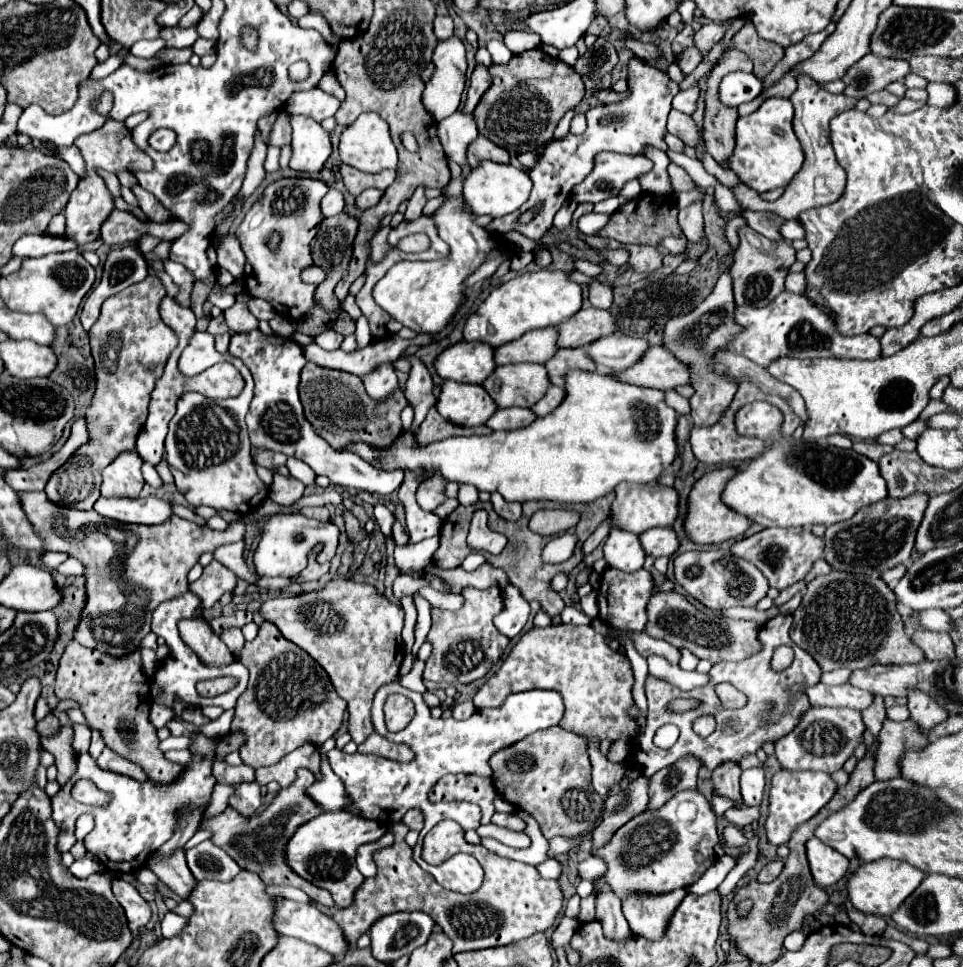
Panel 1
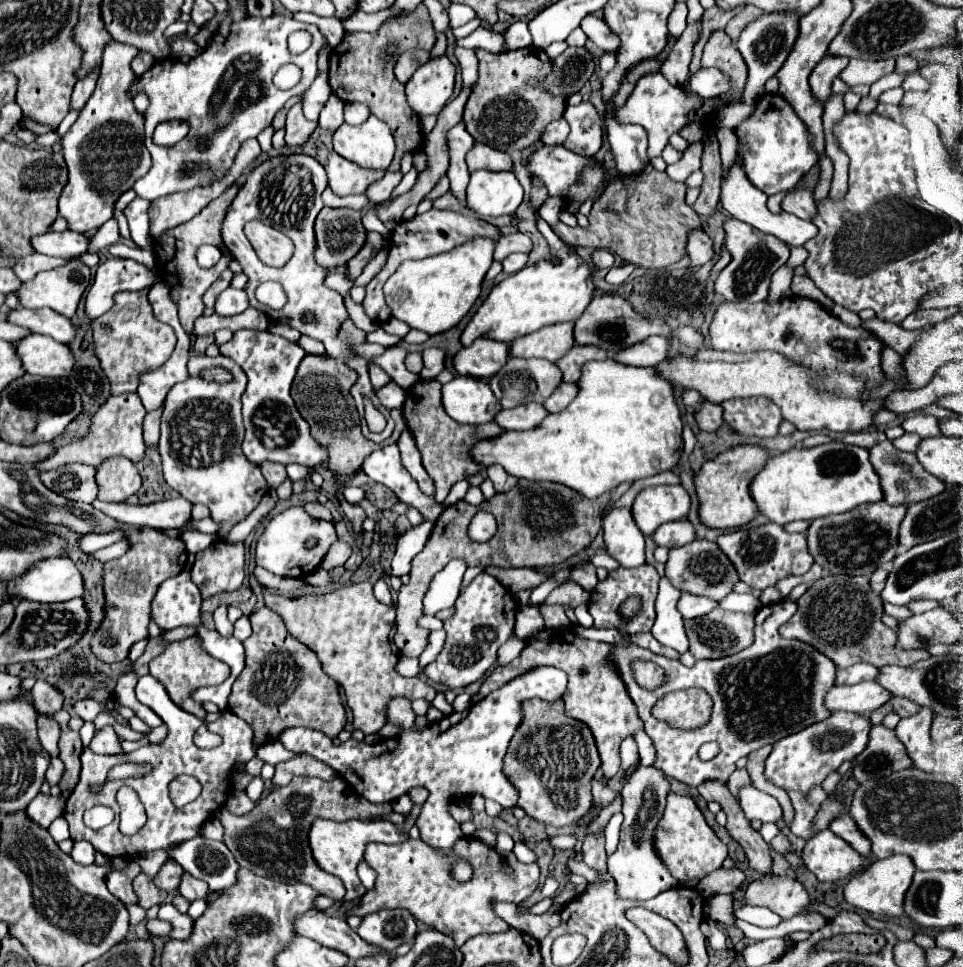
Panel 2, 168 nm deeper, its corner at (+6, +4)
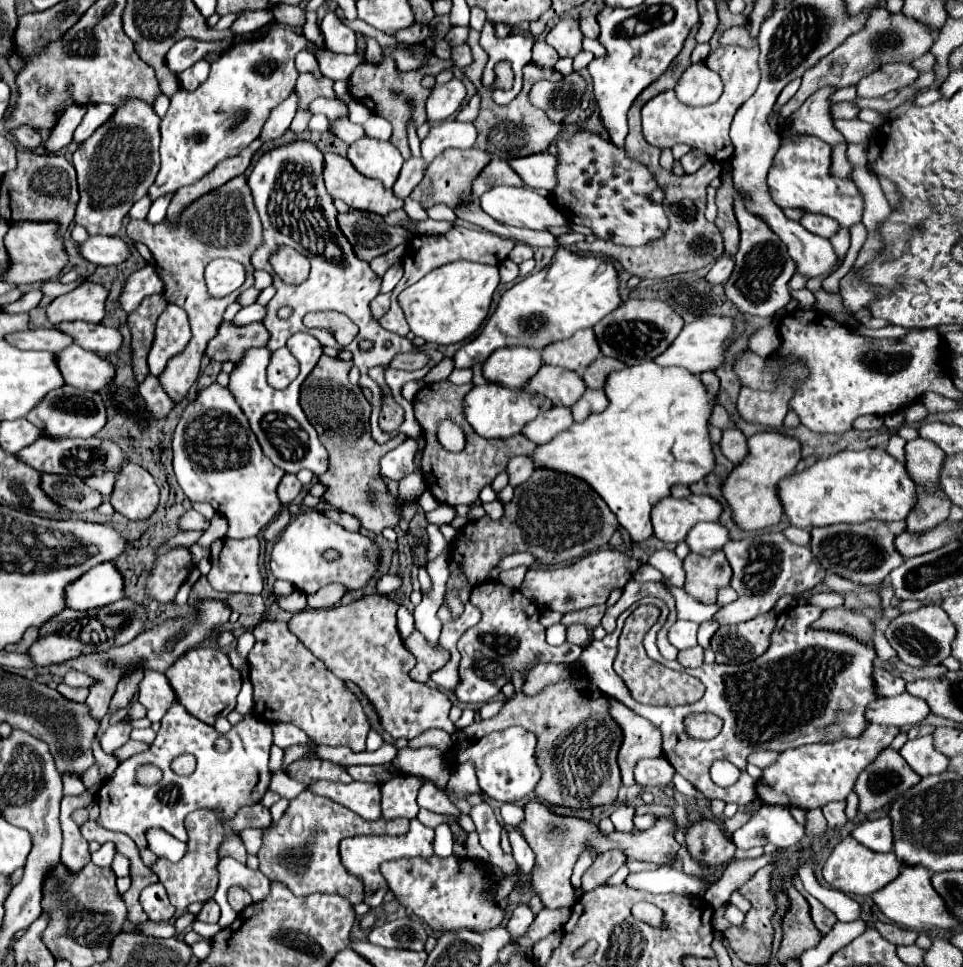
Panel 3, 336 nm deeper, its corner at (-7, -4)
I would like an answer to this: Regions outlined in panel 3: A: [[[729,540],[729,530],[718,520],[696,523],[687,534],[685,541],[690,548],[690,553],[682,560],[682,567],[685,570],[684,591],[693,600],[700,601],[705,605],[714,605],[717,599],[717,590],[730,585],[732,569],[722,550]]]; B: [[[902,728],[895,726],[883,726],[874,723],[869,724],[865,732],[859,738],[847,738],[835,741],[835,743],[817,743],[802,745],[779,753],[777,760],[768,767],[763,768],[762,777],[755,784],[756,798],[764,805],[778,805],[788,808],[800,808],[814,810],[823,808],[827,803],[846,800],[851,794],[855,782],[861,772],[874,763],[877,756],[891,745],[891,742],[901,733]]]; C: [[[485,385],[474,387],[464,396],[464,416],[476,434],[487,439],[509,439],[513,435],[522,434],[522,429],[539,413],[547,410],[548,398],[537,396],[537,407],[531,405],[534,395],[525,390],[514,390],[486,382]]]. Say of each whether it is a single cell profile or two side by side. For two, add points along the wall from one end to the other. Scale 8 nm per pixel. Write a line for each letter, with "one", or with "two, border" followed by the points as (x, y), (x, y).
A: two, border (721, 550), (716, 550), (709, 556), (698, 554), (694, 551), (690, 552)
B: one
C: one

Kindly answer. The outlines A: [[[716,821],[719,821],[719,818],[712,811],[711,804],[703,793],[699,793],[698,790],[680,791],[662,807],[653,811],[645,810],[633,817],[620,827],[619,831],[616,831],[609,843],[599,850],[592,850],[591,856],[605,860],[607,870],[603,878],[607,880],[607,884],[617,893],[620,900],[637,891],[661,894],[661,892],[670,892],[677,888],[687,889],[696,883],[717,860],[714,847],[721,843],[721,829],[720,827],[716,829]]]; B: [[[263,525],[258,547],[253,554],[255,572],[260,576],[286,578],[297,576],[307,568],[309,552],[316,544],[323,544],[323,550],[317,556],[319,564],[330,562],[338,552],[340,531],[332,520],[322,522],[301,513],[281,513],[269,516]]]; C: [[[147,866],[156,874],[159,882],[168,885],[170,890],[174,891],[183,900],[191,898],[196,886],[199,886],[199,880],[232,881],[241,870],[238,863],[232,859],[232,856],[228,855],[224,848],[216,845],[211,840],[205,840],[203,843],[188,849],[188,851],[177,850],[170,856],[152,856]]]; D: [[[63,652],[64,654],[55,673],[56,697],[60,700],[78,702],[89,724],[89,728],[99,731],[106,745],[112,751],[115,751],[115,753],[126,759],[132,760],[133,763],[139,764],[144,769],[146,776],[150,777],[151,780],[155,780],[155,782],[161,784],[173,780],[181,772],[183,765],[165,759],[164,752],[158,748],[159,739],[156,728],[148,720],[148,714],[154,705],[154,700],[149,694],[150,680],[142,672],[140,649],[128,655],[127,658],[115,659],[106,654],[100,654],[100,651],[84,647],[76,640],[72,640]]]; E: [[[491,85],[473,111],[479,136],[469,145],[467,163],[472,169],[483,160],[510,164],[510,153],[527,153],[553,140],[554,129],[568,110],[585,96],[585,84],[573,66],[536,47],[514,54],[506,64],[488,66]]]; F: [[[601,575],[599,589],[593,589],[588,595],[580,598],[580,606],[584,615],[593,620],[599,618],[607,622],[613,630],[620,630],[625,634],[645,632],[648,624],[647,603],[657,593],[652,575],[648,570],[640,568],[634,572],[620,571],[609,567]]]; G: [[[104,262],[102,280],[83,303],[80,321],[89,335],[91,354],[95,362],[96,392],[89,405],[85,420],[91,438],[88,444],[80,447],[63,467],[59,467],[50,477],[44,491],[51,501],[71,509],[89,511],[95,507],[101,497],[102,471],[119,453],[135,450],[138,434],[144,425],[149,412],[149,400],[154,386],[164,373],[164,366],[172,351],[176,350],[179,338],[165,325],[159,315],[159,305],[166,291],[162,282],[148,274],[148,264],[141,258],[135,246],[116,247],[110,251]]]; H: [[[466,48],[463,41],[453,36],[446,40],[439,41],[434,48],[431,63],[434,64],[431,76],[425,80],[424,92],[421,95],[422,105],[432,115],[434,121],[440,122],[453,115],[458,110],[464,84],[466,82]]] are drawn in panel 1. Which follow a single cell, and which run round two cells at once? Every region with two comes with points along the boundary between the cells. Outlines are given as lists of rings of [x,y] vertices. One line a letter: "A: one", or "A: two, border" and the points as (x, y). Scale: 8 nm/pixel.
A: one
B: one
C: two, border (185, 851), (186, 864), (197, 881)
D: one
E: two, border (479, 135), (481, 134), (488, 138), (508, 152)
F: two, border (597, 589), (596, 603), (597, 617)
G: two, border (148, 274), (143, 280), (112, 294), (101, 305), (99, 316), (87, 332)
H: one

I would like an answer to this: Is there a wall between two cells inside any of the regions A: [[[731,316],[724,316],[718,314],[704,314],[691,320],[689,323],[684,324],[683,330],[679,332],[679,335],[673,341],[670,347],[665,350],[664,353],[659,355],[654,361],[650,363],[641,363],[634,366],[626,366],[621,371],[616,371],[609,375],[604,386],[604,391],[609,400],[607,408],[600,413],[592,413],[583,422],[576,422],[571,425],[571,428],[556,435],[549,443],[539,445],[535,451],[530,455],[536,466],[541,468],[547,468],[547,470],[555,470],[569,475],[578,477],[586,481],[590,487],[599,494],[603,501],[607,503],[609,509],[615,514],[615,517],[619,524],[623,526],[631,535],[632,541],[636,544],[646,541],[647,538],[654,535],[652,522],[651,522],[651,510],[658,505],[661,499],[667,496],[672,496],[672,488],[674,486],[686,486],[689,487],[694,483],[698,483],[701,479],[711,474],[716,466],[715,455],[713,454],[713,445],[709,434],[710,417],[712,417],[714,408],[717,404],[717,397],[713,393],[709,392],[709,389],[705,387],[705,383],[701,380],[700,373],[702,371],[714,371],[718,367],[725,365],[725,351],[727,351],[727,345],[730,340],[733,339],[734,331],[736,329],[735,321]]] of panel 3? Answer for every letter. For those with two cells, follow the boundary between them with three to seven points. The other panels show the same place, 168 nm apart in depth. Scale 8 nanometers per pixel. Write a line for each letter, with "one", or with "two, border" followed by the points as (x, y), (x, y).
A: two, border (653, 361), (661, 366), (681, 366), (698, 374)

